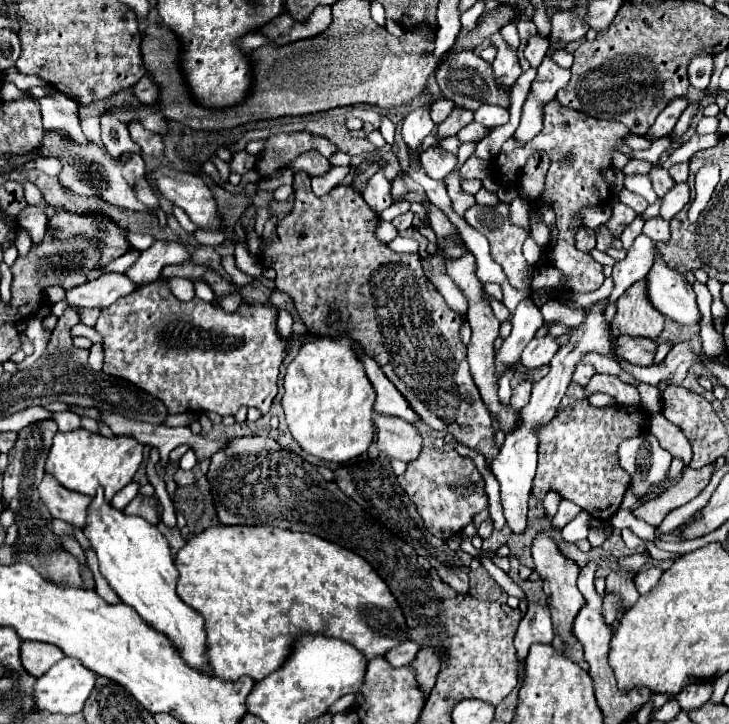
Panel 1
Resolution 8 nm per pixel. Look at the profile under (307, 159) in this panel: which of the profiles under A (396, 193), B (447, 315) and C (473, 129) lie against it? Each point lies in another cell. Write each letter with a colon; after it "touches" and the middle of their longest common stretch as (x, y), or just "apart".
A: apart
B: touches (304, 171)
C: apart

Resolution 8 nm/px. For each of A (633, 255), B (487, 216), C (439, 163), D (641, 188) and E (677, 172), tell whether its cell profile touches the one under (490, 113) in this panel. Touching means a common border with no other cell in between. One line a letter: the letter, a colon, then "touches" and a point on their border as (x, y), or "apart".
A: apart
B: apart
C: apart
D: apart
E: apart

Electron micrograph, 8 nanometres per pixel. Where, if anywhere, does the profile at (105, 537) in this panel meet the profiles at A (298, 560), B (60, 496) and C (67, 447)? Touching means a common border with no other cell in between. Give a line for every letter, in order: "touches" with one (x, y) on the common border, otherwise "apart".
A: touches (197, 612)
B: touches (86, 513)
C: touches (102, 491)

